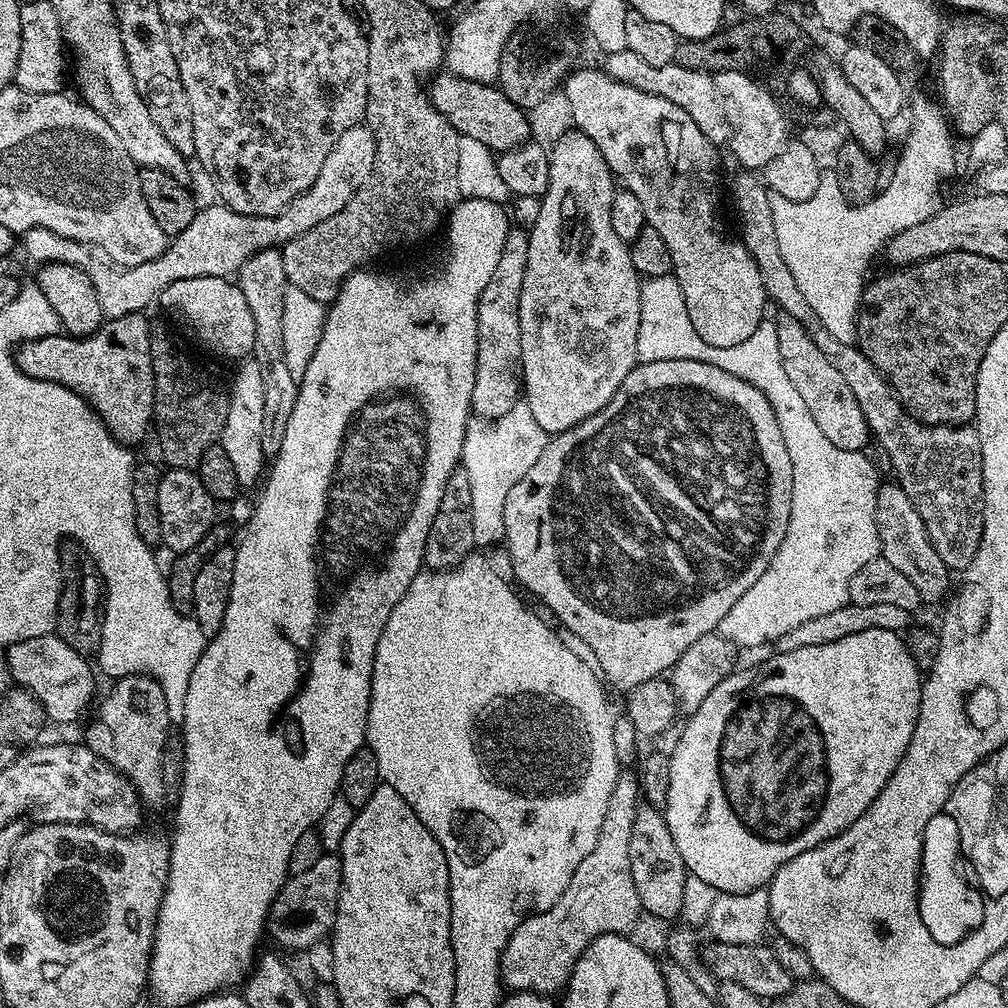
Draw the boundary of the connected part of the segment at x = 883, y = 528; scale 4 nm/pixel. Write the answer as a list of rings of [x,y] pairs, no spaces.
[[[895,482],[881,483],[876,495],[874,518],[880,539],[882,559],[890,562],[890,566],[894,566],[894,570],[900,571],[912,583],[914,590],[918,590],[920,599],[925,605],[932,604],[935,600],[942,599],[941,601],[943,601],[949,595],[950,569],[942,562],[942,558],[938,558],[938,550],[934,550],[934,546],[930,542],[930,538],[926,534],[926,526],[922,522],[922,518],[918,518],[918,510],[914,510],[914,502],[910,502],[910,498],[906,498],[906,490],[902,490],[900,485]]]

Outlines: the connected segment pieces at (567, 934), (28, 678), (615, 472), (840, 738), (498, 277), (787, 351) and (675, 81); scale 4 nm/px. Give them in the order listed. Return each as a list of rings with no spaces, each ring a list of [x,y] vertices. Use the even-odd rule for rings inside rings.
[[[635,775],[617,776],[610,806],[606,806],[606,818],[602,818],[602,830],[598,830],[598,842],[594,842],[594,850],[586,854],[582,866],[574,870],[574,878],[570,878],[570,886],[566,886],[562,898],[558,898],[550,910],[527,916],[519,928],[512,931],[500,959],[500,979],[505,989],[512,992],[559,993],[571,978],[576,960],[584,953],[586,946],[594,942],[594,938],[631,933],[631,928],[642,917],[638,890],[634,890],[634,874],[630,874],[630,834],[634,827],[634,814],[641,806],[639,779]]]
[[[55,634],[26,638],[11,644],[6,650],[6,663],[11,679],[19,687],[32,692],[44,707],[44,715],[56,724],[72,724],[84,712],[92,700],[96,680],[92,677],[89,657],[71,648],[63,638]]]
[[[701,360],[637,363],[636,367],[630,370],[630,374],[626,374],[626,382],[622,382],[622,386],[618,386],[618,394],[614,394],[614,398],[610,398],[610,402],[606,402],[606,406],[602,406],[602,410],[598,410],[598,414],[590,414],[590,418],[578,422],[578,426],[565,432],[555,433],[549,439],[546,450],[542,450],[542,458],[538,458],[538,462],[534,462],[534,466],[530,466],[530,470],[526,470],[524,477],[506,496],[504,540],[506,545],[508,544],[508,560],[512,563],[513,574],[516,575],[517,581],[515,580],[515,583],[521,589],[529,588],[592,651],[593,657],[591,656],[591,659],[598,665],[603,679],[609,685],[612,683],[616,688],[630,690],[647,680],[663,677],[678,662],[678,658],[682,658],[684,651],[690,646],[694,646],[694,642],[698,642],[698,638],[713,635],[719,629],[722,618],[726,618],[726,614],[730,614],[730,606],[734,606],[734,602],[738,602],[738,598],[742,598],[742,594],[746,594],[746,590],[750,590],[750,586],[754,582],[758,582],[758,578],[762,578],[762,570],[766,570],[766,566],[770,566],[770,558],[774,558],[778,546],[782,546],[782,538],[786,538],[786,526],[790,522],[793,486],[792,463],[790,462],[790,454],[786,450],[786,442],[782,442],[782,430],[778,430],[778,418],[774,418],[774,410],[770,406],[770,402],[766,402],[766,394],[762,394],[762,390],[758,390],[758,386],[754,386],[734,374],[726,374],[726,370]]]
[[[862,630],[862,634],[850,634],[846,638],[838,638],[838,642],[826,642],[826,646],[802,646],[802,650],[776,652],[769,660],[764,660],[761,664],[754,665],[753,668],[739,668],[729,672],[726,679],[718,682],[718,686],[714,686],[714,690],[710,690],[710,694],[706,694],[706,702],[702,702],[702,706],[698,706],[698,710],[687,717],[688,725],[681,730],[680,737],[676,740],[676,749],[671,749],[670,752],[670,794],[666,806],[662,810],[666,822],[670,826],[670,834],[674,837],[674,846],[678,846],[678,854],[682,854],[682,862],[688,867],[689,873],[697,875],[698,878],[708,882],[710,886],[714,886],[720,894],[726,892],[742,894],[771,884],[776,871],[786,862],[790,862],[790,858],[798,858],[798,854],[802,854],[806,850],[814,850],[822,842],[837,836],[839,832],[845,832],[866,811],[870,802],[874,802],[874,798],[878,798],[882,786],[886,786],[890,774],[894,774],[898,762],[902,762],[902,758],[910,746],[910,738],[914,734],[914,726],[918,722],[922,687],[922,673],[914,662],[914,658],[910,658],[901,633],[890,630]]]
[[[509,227],[506,243],[502,246],[502,255],[498,257],[498,266],[490,282],[486,282],[486,290],[482,290],[482,298],[478,298],[478,362],[474,374],[474,390],[472,391],[472,411],[479,419],[496,420],[506,410],[513,408],[522,396],[522,334],[518,322],[518,302],[522,298],[522,278],[526,278],[526,254],[530,250],[528,232],[523,227]]]
[[[781,313],[779,317],[775,326],[778,330],[778,350],[782,357],[782,366],[813,415],[818,430],[838,449],[855,452],[865,449],[868,440],[870,442],[871,432],[850,386],[843,381],[842,374],[831,365],[830,360],[818,350],[796,318],[785,313]]]
[[[628,47],[617,52],[609,52],[603,59],[603,71],[607,72],[610,78],[614,78],[626,86],[634,86],[634,90],[661,96],[666,98],[666,102],[674,102],[674,106],[686,110],[686,114],[690,114],[690,118],[694,118],[698,130],[702,130],[702,134],[706,134],[710,143],[717,146],[729,143],[728,123],[724,117],[724,111],[720,109],[718,90],[714,90],[714,82],[709,73],[686,70],[686,66],[678,66],[674,62],[666,66],[650,66],[650,62],[638,58],[638,54],[634,54],[634,50],[630,50]]]

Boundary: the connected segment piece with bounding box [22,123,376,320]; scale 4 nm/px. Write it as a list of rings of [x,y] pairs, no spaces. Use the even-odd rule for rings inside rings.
[[[358,123],[330,150],[326,162],[322,162],[322,171],[314,178],[314,186],[304,192],[290,206],[283,208],[277,216],[243,216],[230,210],[222,202],[215,202],[209,208],[201,207],[196,213],[194,222],[186,226],[176,236],[158,258],[150,262],[142,262],[133,268],[119,268],[94,255],[93,249],[86,244],[74,242],[74,238],[62,238],[62,234],[54,234],[54,230],[31,228],[22,234],[22,252],[37,265],[48,263],[69,263],[80,267],[93,280],[94,290],[98,294],[98,303],[105,318],[113,320],[126,314],[143,313],[153,303],[159,301],[162,290],[170,286],[170,282],[182,282],[182,278],[206,278],[207,276],[231,277],[239,273],[243,264],[255,252],[263,248],[275,248],[289,244],[298,234],[306,234],[306,230],[314,230],[318,222],[326,222],[326,218],[334,218],[350,198],[363,188],[366,178],[370,178],[370,170],[374,170],[374,154],[376,139],[372,131],[363,123]]]

